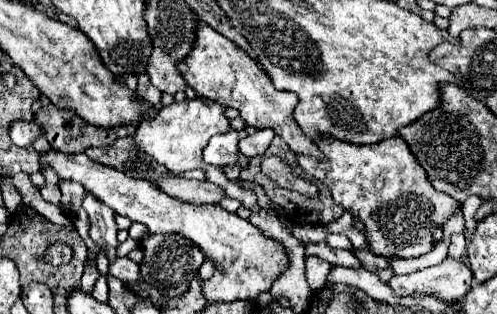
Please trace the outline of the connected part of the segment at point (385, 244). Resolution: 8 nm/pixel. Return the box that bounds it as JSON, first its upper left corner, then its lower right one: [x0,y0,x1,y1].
[295,137,459,257]

